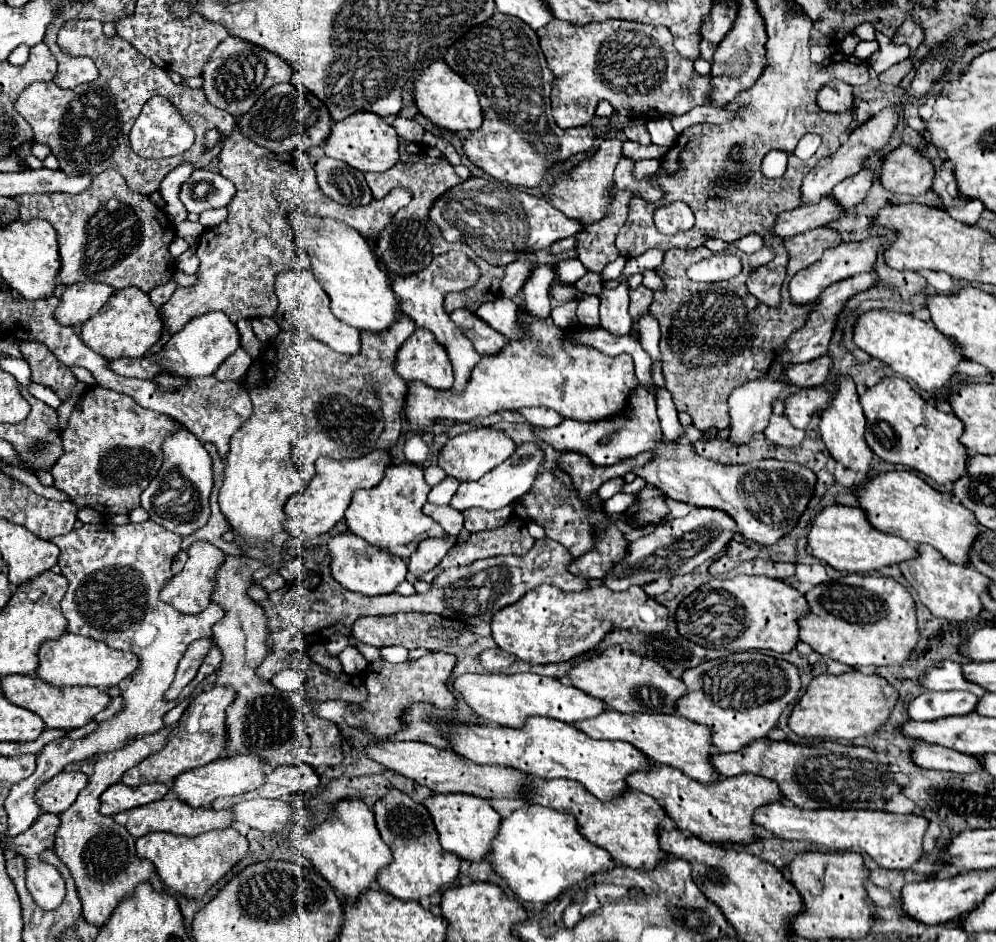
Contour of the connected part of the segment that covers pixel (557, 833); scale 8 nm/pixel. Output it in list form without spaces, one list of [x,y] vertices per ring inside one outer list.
[[[524,804],[502,820],[498,836],[492,842],[492,864],[520,900],[540,904],[548,904],[588,876],[608,872],[616,866],[606,850],[580,834],[578,822],[570,814],[538,804]]]

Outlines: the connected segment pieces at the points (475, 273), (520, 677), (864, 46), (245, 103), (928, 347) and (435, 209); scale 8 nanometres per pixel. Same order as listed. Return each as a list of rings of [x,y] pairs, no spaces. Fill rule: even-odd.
[[[460,252],[440,254],[424,270],[410,274],[410,276],[396,274],[392,278],[392,290],[396,292],[396,296],[400,300],[400,310],[406,316],[410,316],[416,322],[416,326],[422,326],[422,328],[428,328],[430,332],[434,332],[436,340],[448,350],[448,356],[450,356],[450,362],[452,362],[452,368],[454,368],[454,378],[456,378],[452,388],[458,390],[458,392],[468,382],[472,368],[480,360],[480,354],[474,350],[472,342],[468,342],[468,338],[464,338],[462,330],[452,322],[450,314],[444,310],[444,294],[468,290],[478,280],[480,280],[480,270],[476,270],[476,264],[472,264],[472,260],[466,254],[460,254]]]
[[[464,674],[454,680],[454,688],[464,696],[468,706],[484,720],[496,722],[508,728],[520,728],[532,716],[546,716],[566,724],[576,724],[600,716],[606,706],[600,698],[592,698],[558,678],[546,678],[540,674]]]
[[[872,40],[872,42],[860,42],[860,44],[856,46],[856,50],[854,50],[854,56],[862,58],[862,60],[868,60],[878,48],[880,48],[880,46],[878,46],[876,40]]]
[[[226,38],[210,56],[204,66],[204,92],[208,102],[216,108],[230,112],[232,116],[248,112],[254,102],[274,84],[292,80],[292,66],[284,62],[278,54],[264,50],[262,46],[252,46],[252,42],[244,42],[242,38]]]
[[[872,310],[862,314],[854,328],[854,342],[872,358],[888,364],[898,376],[914,380],[926,392],[946,386],[958,374],[958,366],[966,360],[960,346],[952,342],[952,338],[940,334],[940,330],[932,324],[888,310]]]
[[[470,176],[452,190],[444,192],[432,204],[430,220],[440,226],[444,240],[466,242],[492,266],[508,266],[520,256],[534,254],[536,250],[552,246],[556,240],[564,240],[586,230],[586,224],[560,214],[560,210],[550,206],[548,200],[480,176]]]

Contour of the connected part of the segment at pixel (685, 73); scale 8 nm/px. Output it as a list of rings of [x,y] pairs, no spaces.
[[[554,20],[538,30],[538,38],[548,66],[556,76],[552,116],[560,128],[588,124],[600,100],[608,100],[626,118],[680,116],[710,100],[710,76],[696,74],[692,62],[676,52],[672,34],[664,26],[656,28],[628,20],[572,26]]]

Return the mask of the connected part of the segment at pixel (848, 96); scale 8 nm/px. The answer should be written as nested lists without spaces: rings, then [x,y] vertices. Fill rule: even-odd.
[[[830,82],[818,92],[818,106],[826,112],[852,112],[854,92],[850,84]]]

